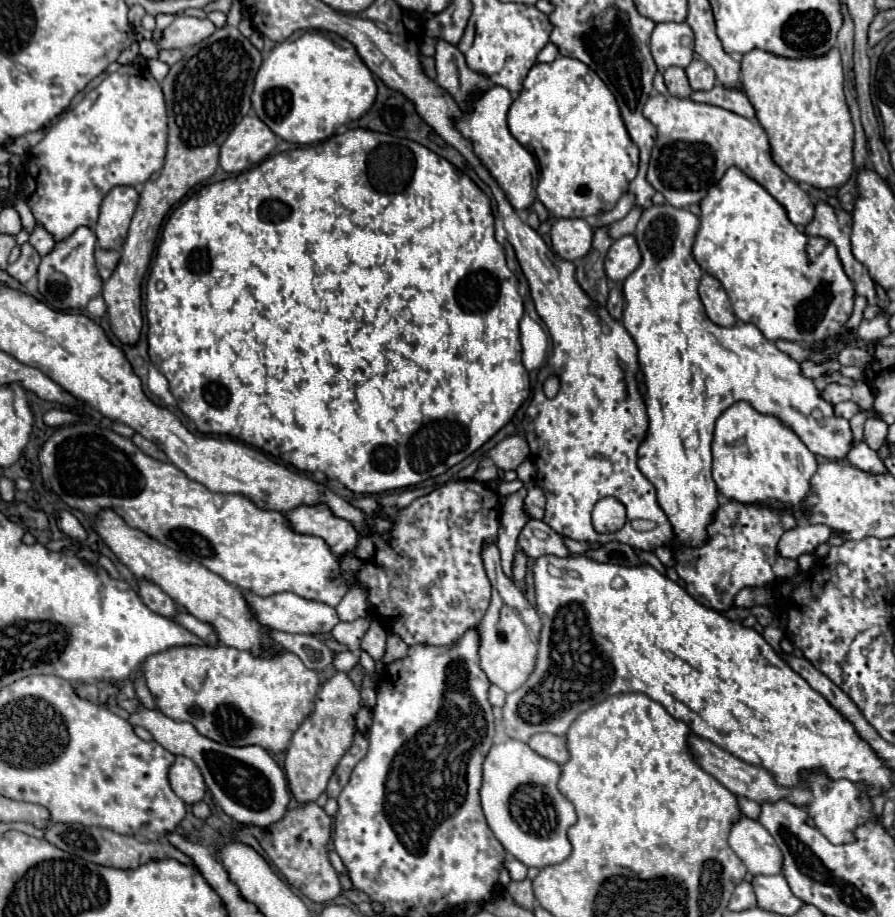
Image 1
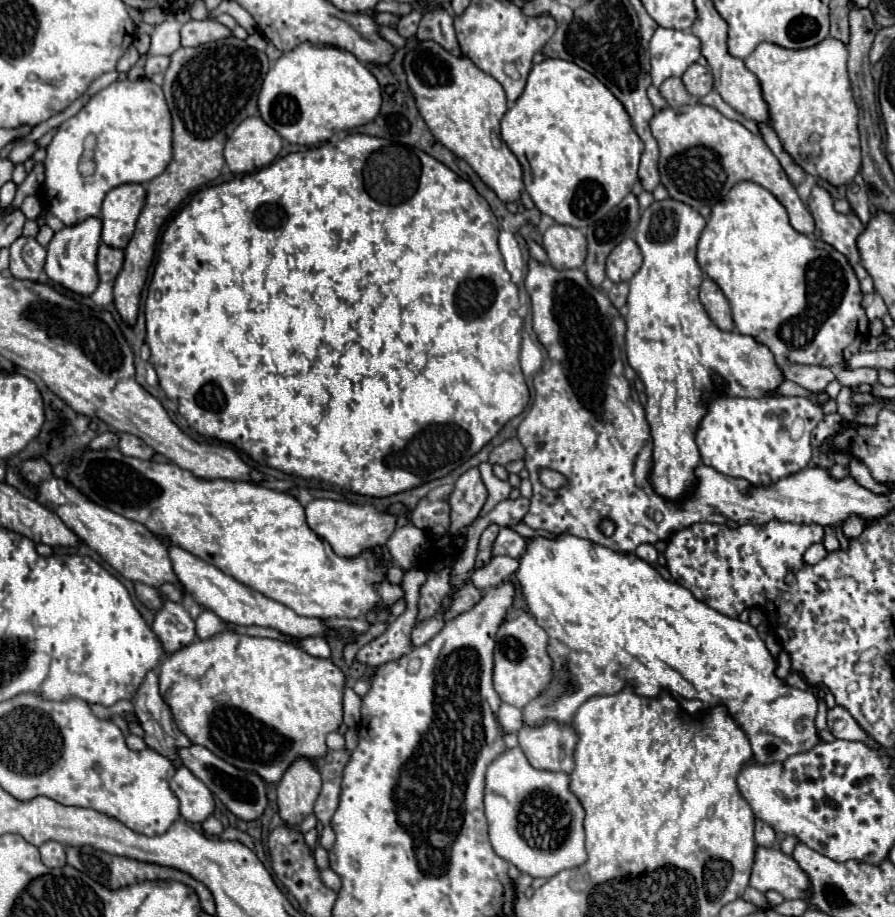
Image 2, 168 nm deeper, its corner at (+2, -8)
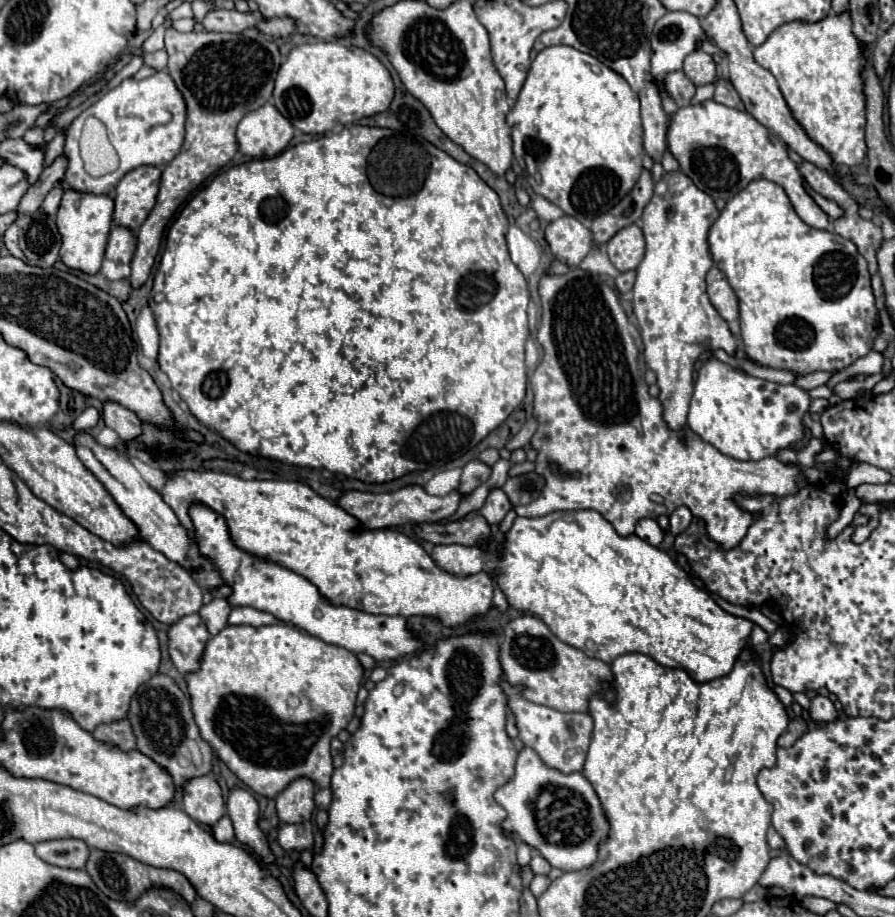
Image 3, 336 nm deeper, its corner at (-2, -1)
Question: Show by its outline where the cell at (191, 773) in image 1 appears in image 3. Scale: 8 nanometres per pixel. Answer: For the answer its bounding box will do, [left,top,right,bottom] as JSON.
[183,777,225,825]

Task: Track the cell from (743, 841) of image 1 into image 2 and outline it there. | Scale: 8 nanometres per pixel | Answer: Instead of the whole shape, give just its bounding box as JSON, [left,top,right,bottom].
[749,846,809,900]

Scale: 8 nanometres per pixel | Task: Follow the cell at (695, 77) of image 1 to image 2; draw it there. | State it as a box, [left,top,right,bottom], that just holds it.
[683,64,713,96]

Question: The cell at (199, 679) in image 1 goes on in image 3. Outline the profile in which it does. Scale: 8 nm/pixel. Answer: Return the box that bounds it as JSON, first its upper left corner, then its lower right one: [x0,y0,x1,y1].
[185,625,363,799]

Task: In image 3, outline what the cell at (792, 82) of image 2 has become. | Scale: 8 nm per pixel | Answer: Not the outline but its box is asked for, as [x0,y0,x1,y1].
[755,11,867,167]

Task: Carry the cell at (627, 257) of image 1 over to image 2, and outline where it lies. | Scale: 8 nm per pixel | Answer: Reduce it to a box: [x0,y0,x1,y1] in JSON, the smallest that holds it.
[607,238,643,282]

